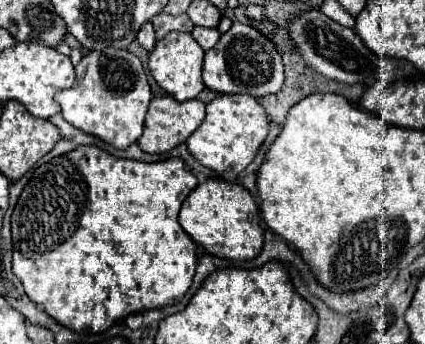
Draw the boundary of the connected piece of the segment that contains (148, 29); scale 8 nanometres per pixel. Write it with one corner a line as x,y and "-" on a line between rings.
145,23
145,25
141,27
141,31
137,33
137,43
139,43
143,49
147,49
147,51
151,51
151,49
155,47
157,39
155,39
155,31
153,31
153,25
151,25
151,23

